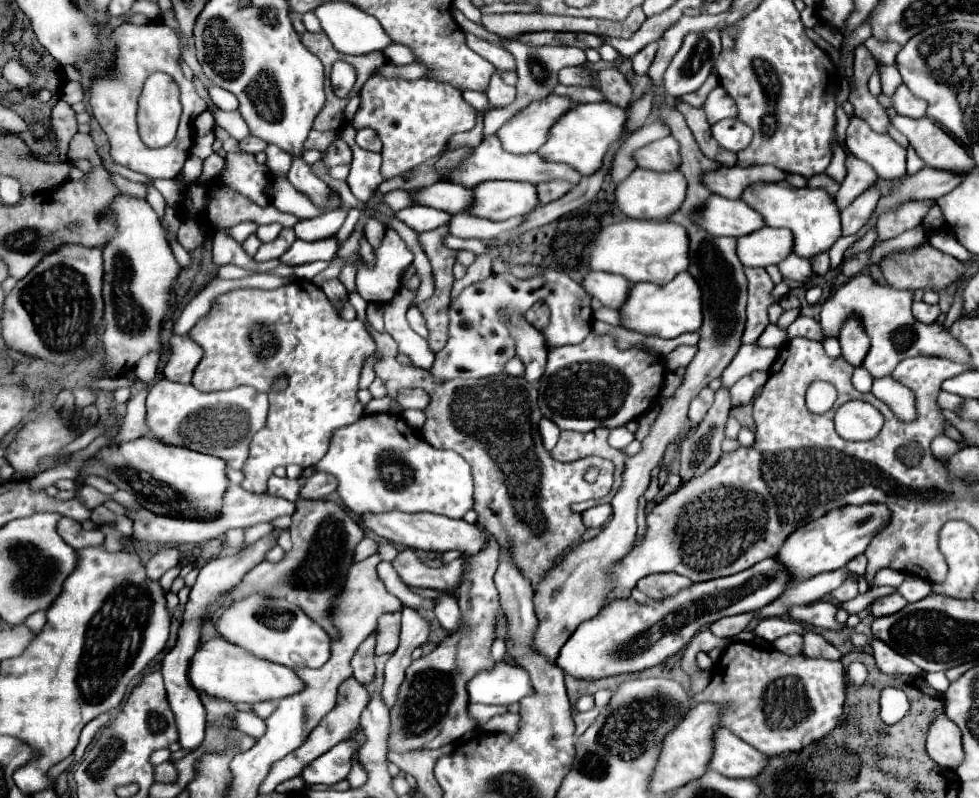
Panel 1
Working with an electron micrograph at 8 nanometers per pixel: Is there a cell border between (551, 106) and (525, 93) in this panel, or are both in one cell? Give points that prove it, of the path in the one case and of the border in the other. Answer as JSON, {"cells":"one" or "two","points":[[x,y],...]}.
{"cells":"two","points":[[497,135],[502,125],[505,125],[515,114],[526,109],[534,101],[545,99],[553,94]]}

